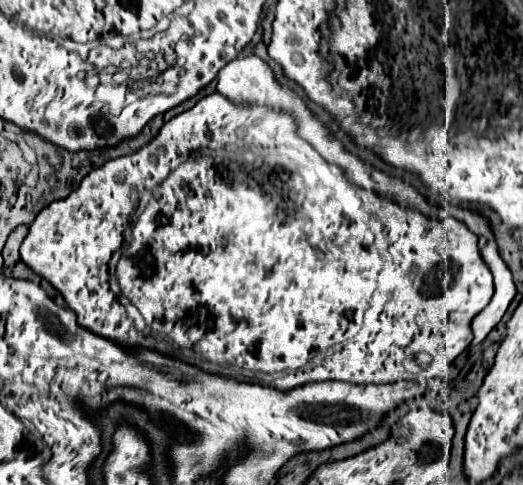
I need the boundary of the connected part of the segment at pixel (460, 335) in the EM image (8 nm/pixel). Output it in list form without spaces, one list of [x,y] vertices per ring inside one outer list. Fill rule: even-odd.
[[[213,92],[201,98],[193,108],[165,122],[159,134],[141,150],[137,150],[135,154],[121,156],[117,160],[109,160],[105,166],[95,168],[91,174],[85,176],[79,188],[73,190],[65,200],[55,200],[47,208],[43,208],[33,220],[33,224],[29,226],[29,234],[21,244],[23,262],[63,294],[67,306],[77,314],[77,322],[83,328],[91,330],[97,336],[113,340],[115,344],[121,344],[123,348],[129,348],[129,350],[145,348],[145,350],[159,350],[165,356],[173,354],[171,342],[155,340],[153,336],[145,336],[143,332],[137,332],[133,322],[127,318],[125,308],[109,290],[111,274],[107,264],[111,260],[113,250],[121,248],[123,226],[129,222],[131,214],[135,212],[135,206],[143,190],[145,190],[145,200],[149,200],[149,196],[151,200],[147,202],[147,208],[139,214],[139,218],[131,224],[133,242],[125,244],[123,258],[115,266],[115,278],[121,286],[121,296],[125,296],[141,312],[147,326],[151,326],[151,332],[169,338],[179,348],[193,348],[195,354],[207,360],[205,362],[199,358],[193,362],[203,370],[221,374],[225,372],[225,368],[234,366],[240,369],[243,375],[258,376],[262,385],[273,386],[275,390],[281,390],[281,392],[293,390],[295,386],[303,386],[307,382],[325,382],[325,380],[341,380],[341,382],[353,382],[353,384],[387,384],[397,380],[429,380],[437,376],[441,378],[445,372],[449,372],[451,362],[471,344],[473,340],[471,320],[473,316],[477,316],[477,312],[485,308],[485,304],[489,304],[493,296],[493,276],[485,260],[481,260],[481,252],[477,248],[477,236],[469,232],[469,228],[463,222],[455,220],[449,214],[445,214],[445,218],[441,220],[427,218],[425,214],[413,208],[405,208],[405,206],[401,208],[397,202],[389,200],[387,196],[355,186],[337,164],[327,162],[311,144],[307,144],[297,134],[297,124],[289,112],[273,110],[265,106],[235,104],[229,98],[221,96],[219,92]],[[417,352],[431,354],[433,362],[425,368],[425,372],[411,374],[403,368],[403,360],[411,358]]]

